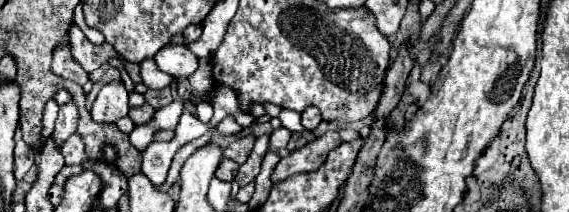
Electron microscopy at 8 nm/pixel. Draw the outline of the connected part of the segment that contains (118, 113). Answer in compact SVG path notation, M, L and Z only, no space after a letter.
M113 80L105 84L91 108L91 116L95 122L117 122L127 112L129 112L127 90L121 80Z

